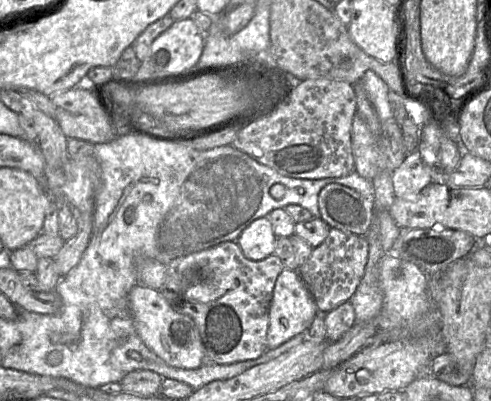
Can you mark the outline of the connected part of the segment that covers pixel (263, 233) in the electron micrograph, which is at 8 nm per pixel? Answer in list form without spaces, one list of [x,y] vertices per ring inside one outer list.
[[[264,216],[248,225],[236,241],[248,259],[259,261],[274,254],[276,240],[272,223],[268,216]]]

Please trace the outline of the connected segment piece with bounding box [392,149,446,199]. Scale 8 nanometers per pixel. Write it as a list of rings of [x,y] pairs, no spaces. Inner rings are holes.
[[[417,149],[409,152],[402,164],[392,172],[396,198],[417,199],[427,186],[436,181],[446,181],[446,175],[436,167],[427,165]]]

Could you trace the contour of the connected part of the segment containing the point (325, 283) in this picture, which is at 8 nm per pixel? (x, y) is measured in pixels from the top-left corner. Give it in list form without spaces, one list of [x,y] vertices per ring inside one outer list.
[[[330,228],[326,239],[313,251],[298,273],[309,289],[320,313],[327,313],[349,301],[364,275],[368,261],[369,242],[364,236]]]

